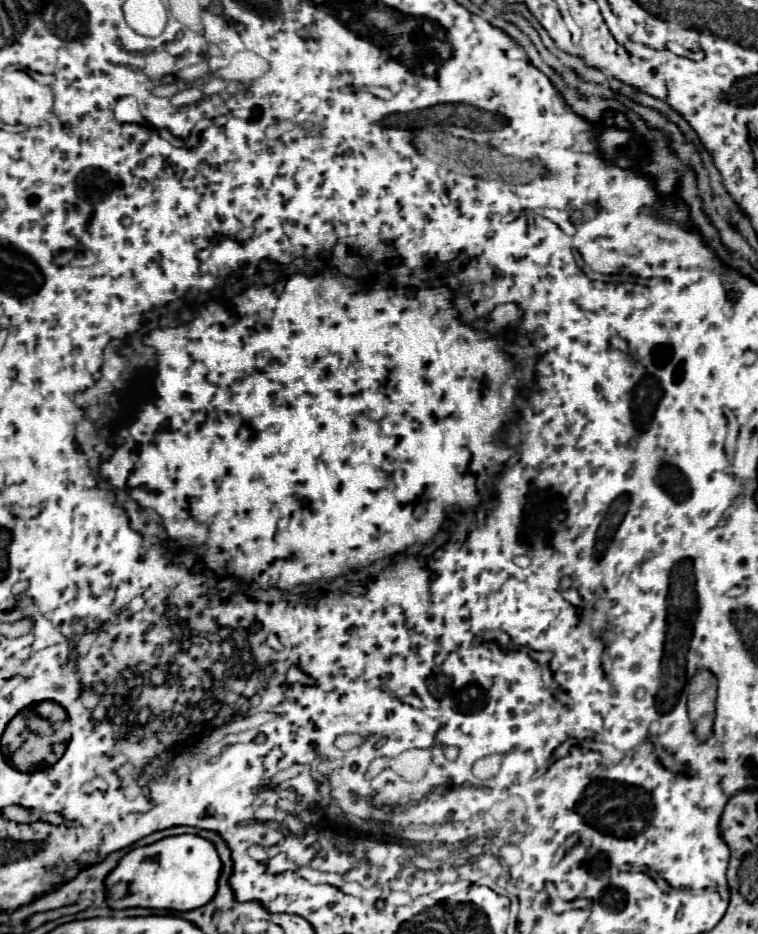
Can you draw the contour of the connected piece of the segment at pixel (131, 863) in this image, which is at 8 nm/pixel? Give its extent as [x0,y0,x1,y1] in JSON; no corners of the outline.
[104,835,220,911]

